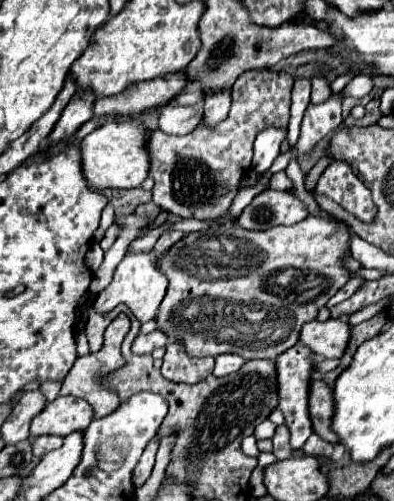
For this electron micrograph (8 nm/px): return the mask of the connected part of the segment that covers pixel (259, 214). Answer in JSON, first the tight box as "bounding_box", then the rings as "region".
{"bounding_box":[238,190,308,230],"region":[[[266,190],[244,208],[238,226],[248,230],[268,230],[274,226],[292,226],[308,216],[306,204],[296,194]]]}

